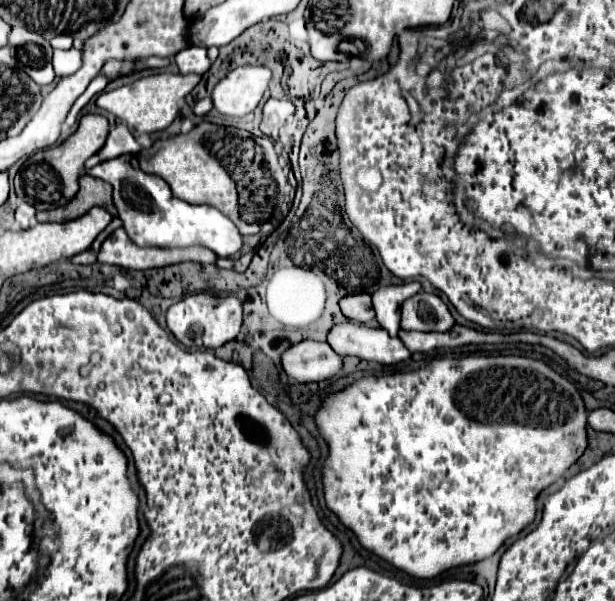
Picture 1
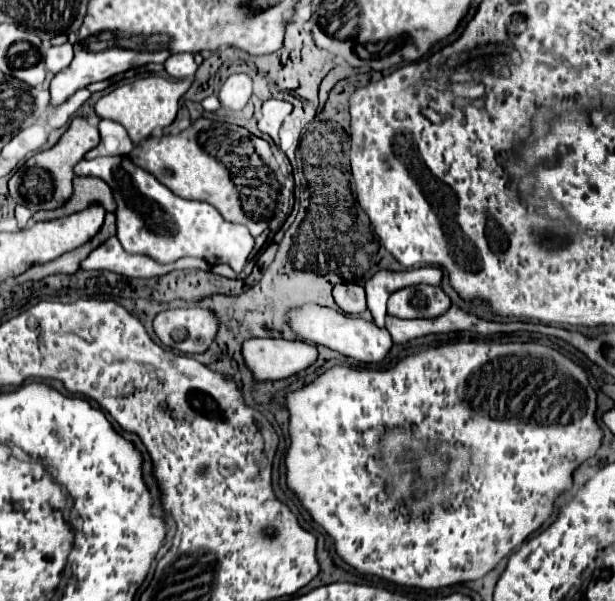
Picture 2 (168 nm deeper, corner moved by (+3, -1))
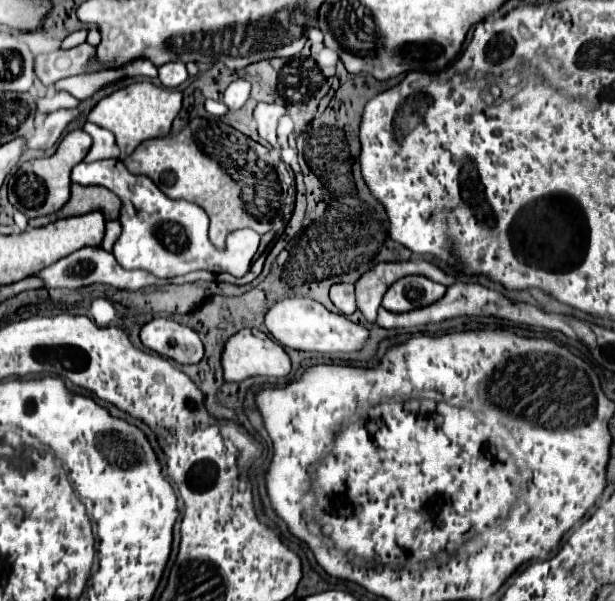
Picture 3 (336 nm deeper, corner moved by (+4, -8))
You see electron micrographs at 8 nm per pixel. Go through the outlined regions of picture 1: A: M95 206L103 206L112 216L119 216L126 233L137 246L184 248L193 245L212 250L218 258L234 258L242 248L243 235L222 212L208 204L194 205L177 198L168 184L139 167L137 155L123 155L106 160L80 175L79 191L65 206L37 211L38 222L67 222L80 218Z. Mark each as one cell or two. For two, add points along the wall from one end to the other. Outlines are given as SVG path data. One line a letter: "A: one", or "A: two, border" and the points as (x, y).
A: two, border (85, 172), (103, 179), (111, 186), (112, 202), (117, 214)

